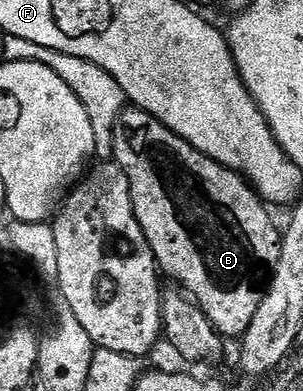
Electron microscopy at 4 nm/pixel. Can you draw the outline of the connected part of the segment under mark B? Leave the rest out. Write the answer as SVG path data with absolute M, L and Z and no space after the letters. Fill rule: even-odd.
M128 105L122 112L115 125L115 149L113 151L114 165L119 166L125 172L129 180L129 188L133 196L133 212L145 232L145 240L149 240L151 251L155 261L162 273L171 278L176 278L178 285L200 306L205 312L207 319L215 325L215 329L223 335L224 339L242 339L244 332L253 324L253 315L263 299L263 292L267 289L269 275L273 269L273 263L279 258L281 252L281 230L275 227L275 222L271 219L272 211L268 203L264 202L255 192L255 187L243 177L242 174L235 173L222 166L219 162L214 162L209 156L205 156L197 148L193 148L181 136L177 136L163 122L158 122L149 112L145 112L140 106Z

